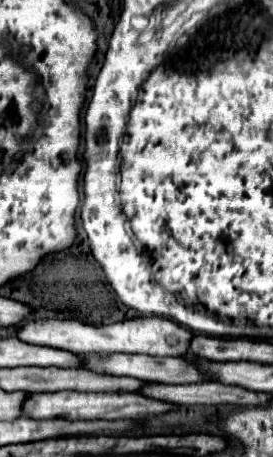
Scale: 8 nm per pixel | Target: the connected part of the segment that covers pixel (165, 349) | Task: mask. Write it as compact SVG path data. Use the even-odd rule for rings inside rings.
M143 316L143 318L129 318L123 322L115 322L109 326L93 326L93 324L83 324L79 320L29 320L19 328L17 338L29 344L53 346L79 354L125 352L125 354L149 354L149 356L183 356L189 352L193 332L167 318Z

